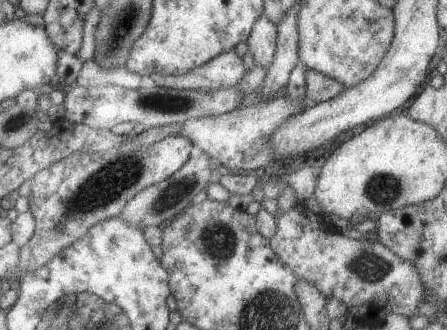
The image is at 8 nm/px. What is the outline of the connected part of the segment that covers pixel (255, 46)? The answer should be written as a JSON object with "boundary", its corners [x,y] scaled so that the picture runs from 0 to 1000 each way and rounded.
{"boundary":[[[584,48],[568,76],[568,91],[555,118],[559,161],[570,179],[570,197],[600,209],[611,197],[622,145],[622,76],[602,48]]]}

